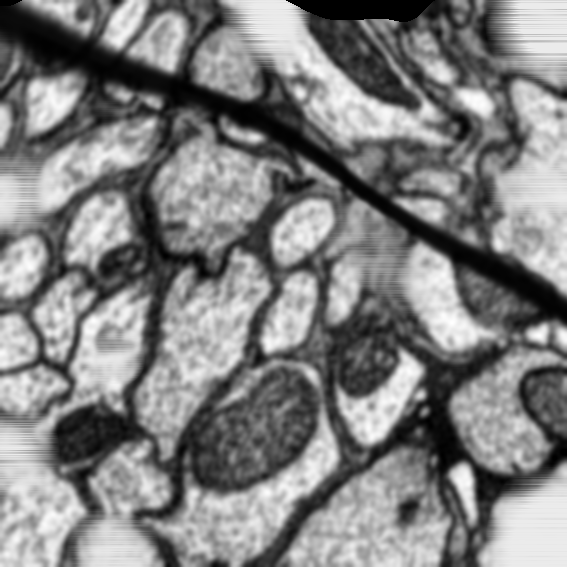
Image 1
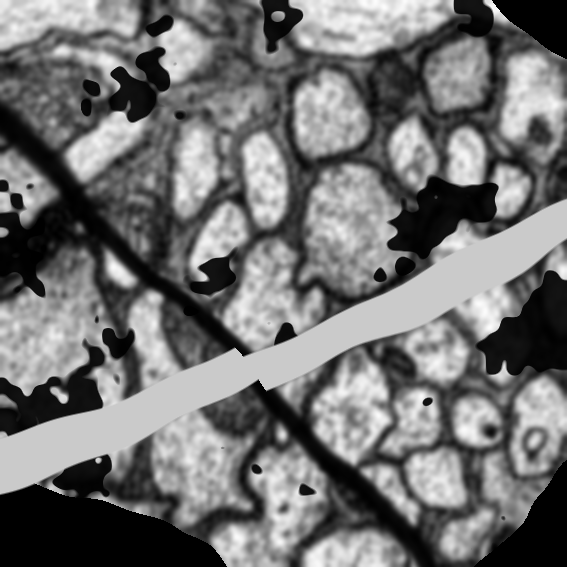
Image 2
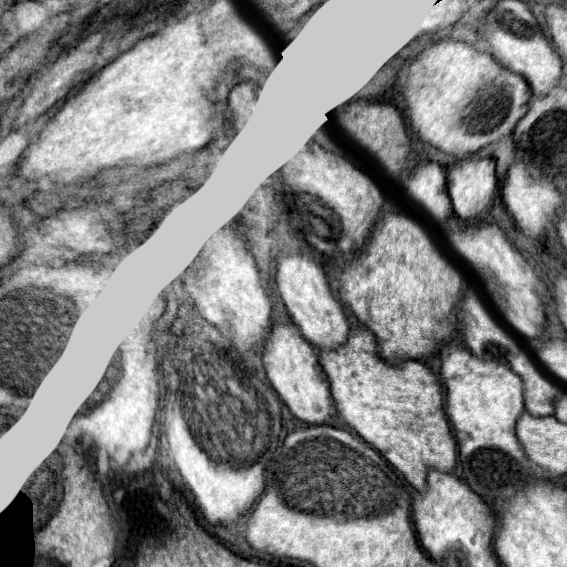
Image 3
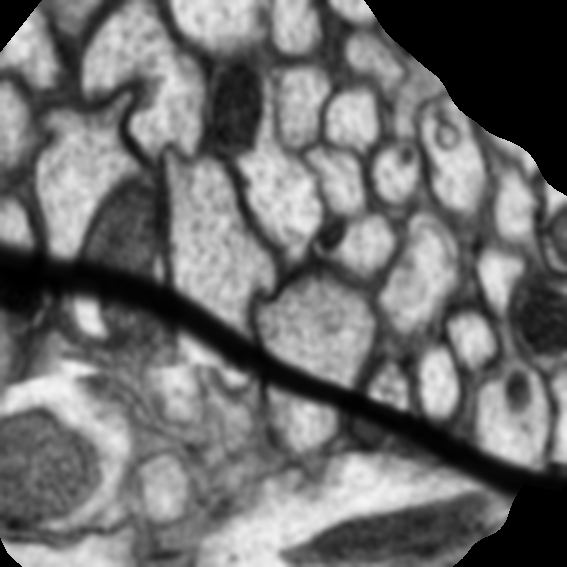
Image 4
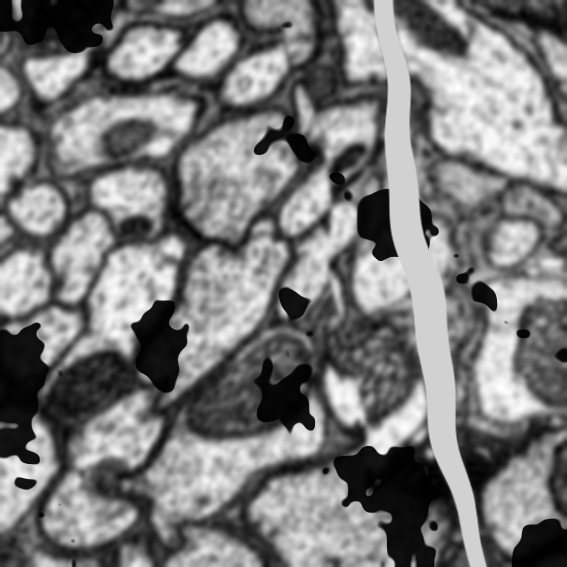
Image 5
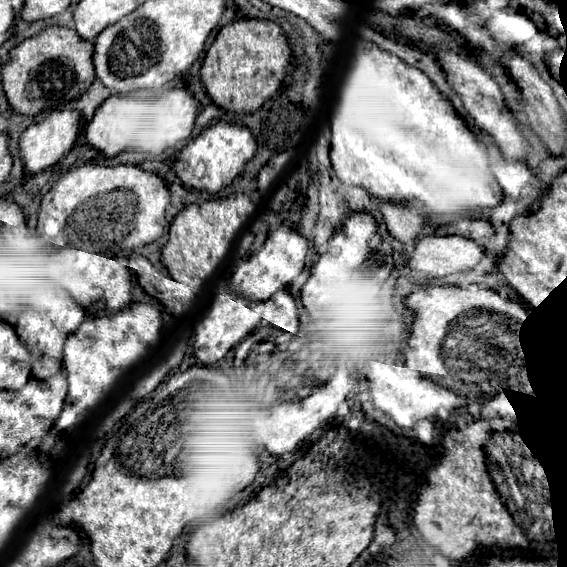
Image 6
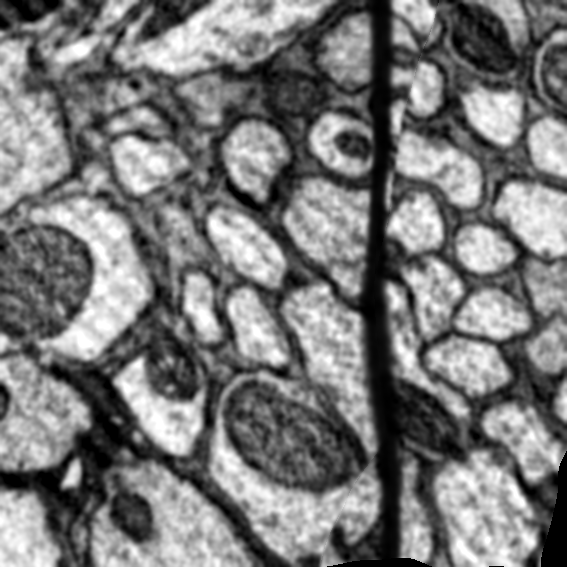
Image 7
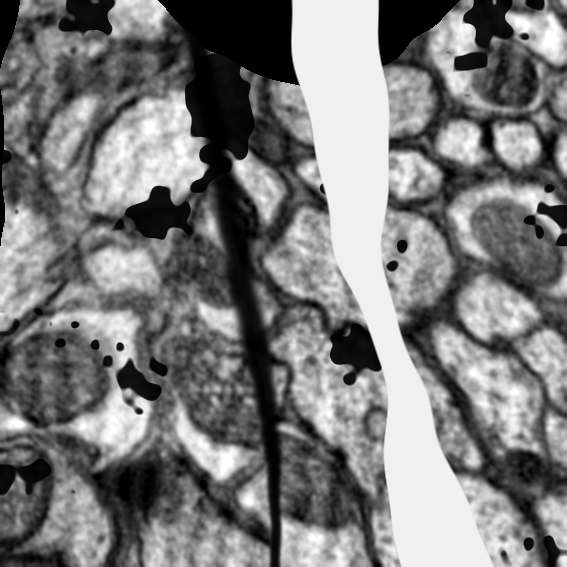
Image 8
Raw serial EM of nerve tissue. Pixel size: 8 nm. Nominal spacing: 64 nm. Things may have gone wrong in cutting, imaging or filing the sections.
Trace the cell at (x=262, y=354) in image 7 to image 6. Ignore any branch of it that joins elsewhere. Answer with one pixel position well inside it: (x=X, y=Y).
(x=234, y=311)

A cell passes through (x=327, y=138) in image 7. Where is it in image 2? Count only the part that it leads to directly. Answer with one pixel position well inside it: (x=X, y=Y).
(x=409, y=147)

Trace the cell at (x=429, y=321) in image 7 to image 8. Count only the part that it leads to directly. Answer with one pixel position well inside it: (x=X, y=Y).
(x=546, y=352)

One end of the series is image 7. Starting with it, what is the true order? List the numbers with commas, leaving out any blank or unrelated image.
7, 1, 2, 4, 5, 3, 6, 8

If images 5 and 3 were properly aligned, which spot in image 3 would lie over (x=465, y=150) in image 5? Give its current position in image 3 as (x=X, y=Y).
(x=178, y=139)

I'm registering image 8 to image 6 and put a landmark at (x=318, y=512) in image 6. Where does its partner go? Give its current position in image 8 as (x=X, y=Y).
(x=180, y=541)

